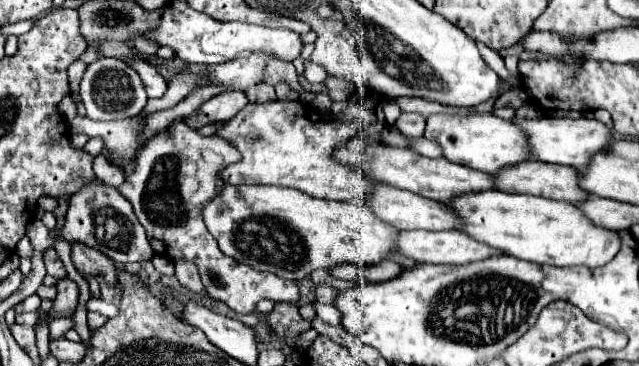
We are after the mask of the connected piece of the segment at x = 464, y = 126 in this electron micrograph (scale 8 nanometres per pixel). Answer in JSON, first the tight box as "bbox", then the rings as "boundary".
{"bbox":[425,114,531,174],"boundary":[[[435,114],[427,118],[425,138],[437,142],[443,148],[443,156],[451,162],[469,166],[473,170],[497,174],[503,168],[511,168],[515,164],[531,160],[529,142],[521,128],[511,120],[497,118],[493,114]]]}

